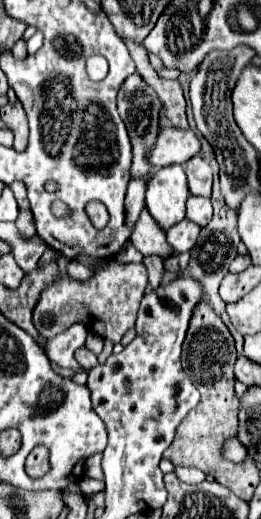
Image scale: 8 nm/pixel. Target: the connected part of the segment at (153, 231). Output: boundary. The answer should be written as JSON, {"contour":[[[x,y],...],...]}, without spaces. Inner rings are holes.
{"contour":[[[146,209],[142,211],[140,219],[136,221],[130,241],[142,255],[158,255],[158,257],[166,259],[166,257],[170,257],[170,253],[174,253],[166,241],[164,231],[158,227],[158,223],[150,217],[150,213]]]}

